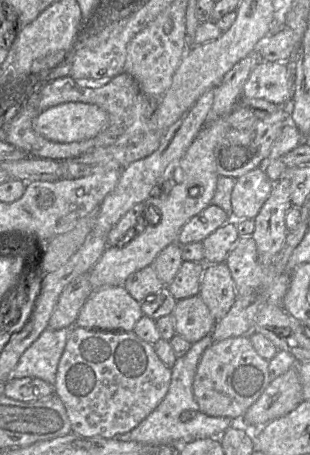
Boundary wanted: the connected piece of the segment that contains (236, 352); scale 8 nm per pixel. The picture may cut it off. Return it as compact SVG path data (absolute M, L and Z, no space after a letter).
M249 335L213 342L203 353L193 382L193 394L202 413L239 421L270 383L269 361L255 351Z

